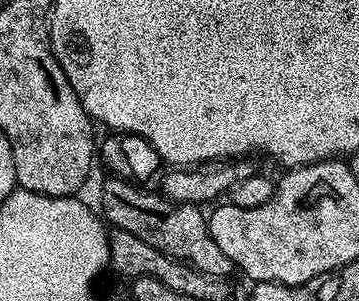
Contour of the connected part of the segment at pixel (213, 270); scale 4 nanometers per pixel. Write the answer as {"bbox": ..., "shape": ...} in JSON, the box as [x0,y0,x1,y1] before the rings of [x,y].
{"bbox":[101,176,233,279],"shape":[[[111,176],[103,186],[103,210],[101,214],[114,229],[124,230],[137,240],[145,240],[153,248],[157,248],[170,258],[182,258],[203,274],[213,278],[226,279],[233,267],[229,256],[217,248],[213,236],[207,230],[206,213],[202,214],[199,206],[190,206],[184,202],[172,202],[162,193],[154,194],[151,190],[142,190],[142,185],[123,176]]]}

